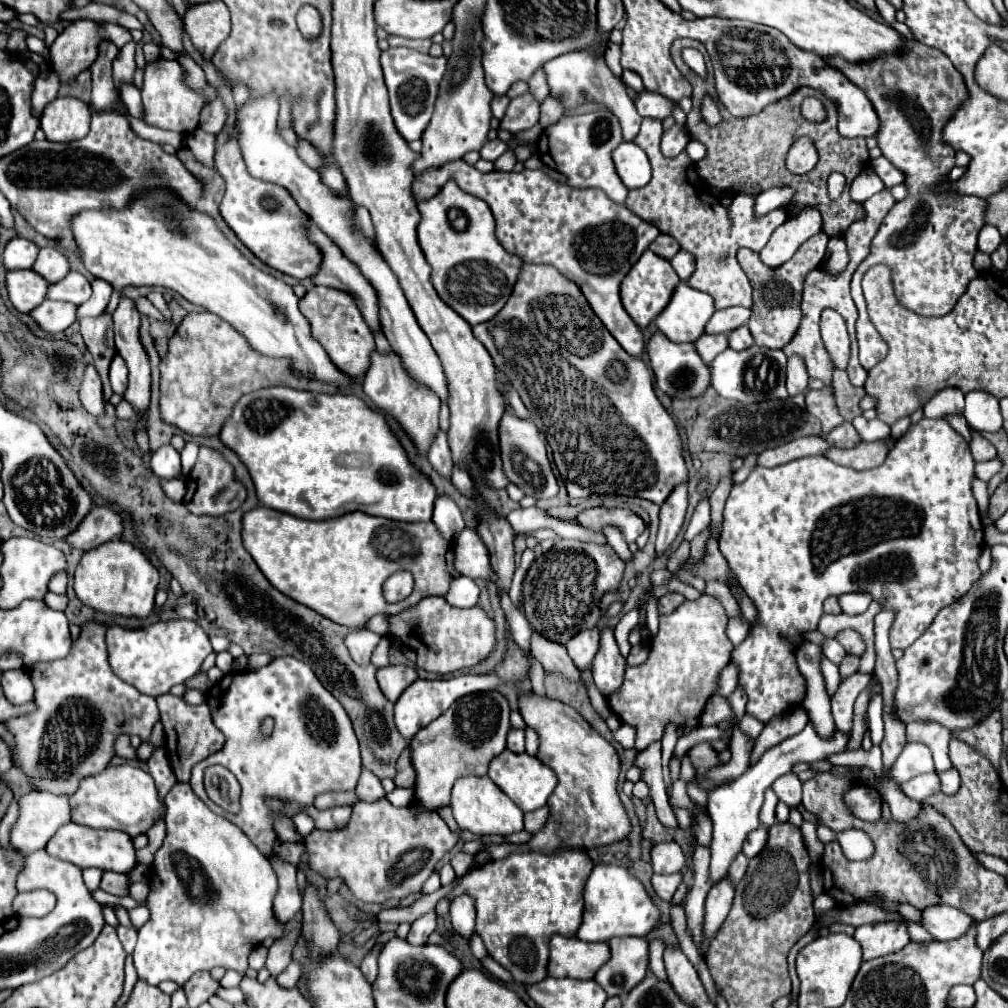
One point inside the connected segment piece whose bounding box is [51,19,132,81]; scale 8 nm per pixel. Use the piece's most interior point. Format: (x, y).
(77, 46)

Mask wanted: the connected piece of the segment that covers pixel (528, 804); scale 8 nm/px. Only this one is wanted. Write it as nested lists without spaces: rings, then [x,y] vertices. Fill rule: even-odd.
[[[505,749],[501,755],[493,757],[493,761],[489,763],[489,777],[495,781],[497,787],[501,787],[501,791],[505,791],[513,803],[519,805],[521,811],[529,813],[535,811],[539,807],[543,807],[549,799],[549,795],[553,793],[553,789],[557,787],[557,775],[551,767],[543,765],[537,757],[529,757],[527,753],[513,753],[509,749]]]

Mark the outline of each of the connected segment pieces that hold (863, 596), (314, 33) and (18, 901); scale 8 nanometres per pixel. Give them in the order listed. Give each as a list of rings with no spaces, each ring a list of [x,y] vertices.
[[[863,591],[845,593],[845,595],[839,597],[839,605],[841,605],[843,613],[847,613],[847,615],[859,615],[859,613],[865,613],[871,601],[873,601],[873,597],[871,597],[869,593],[863,593]]]
[[[311,5],[301,7],[299,13],[297,13],[297,27],[307,41],[317,39],[321,35],[321,15],[319,15],[319,11]]]
[[[47,889],[19,893],[13,901],[13,911],[19,917],[45,917],[55,907],[55,895]]]

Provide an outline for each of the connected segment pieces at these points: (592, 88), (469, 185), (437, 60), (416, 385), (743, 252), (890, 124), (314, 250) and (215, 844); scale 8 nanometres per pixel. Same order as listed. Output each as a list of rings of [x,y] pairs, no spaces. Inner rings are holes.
[[[603,49],[599,51],[597,59],[591,59],[591,55],[587,55],[585,51],[573,51],[567,55],[561,55],[559,59],[553,59],[549,63],[545,63],[545,75],[547,75],[547,85],[551,91],[551,97],[561,99],[565,109],[575,109],[581,103],[587,101],[597,101],[607,105],[619,119],[621,129],[623,129],[623,139],[625,141],[633,141],[633,137],[639,131],[639,123],[641,123],[641,115],[635,109],[635,103],[629,99],[625,85],[609,71],[609,67],[603,61]]]
[[[457,159],[453,163],[433,167],[419,173],[413,179],[413,197],[415,201],[429,200],[437,195],[443,185],[453,179],[461,191],[471,193],[473,197],[483,199],[495,217],[497,223],[497,239],[503,243],[503,247],[515,255],[521,255],[525,263],[547,263],[555,265],[563,275],[579,283],[581,291],[587,295],[587,301],[591,303],[593,311],[599,315],[603,325],[613,333],[613,337],[619,341],[619,345],[633,357],[639,357],[643,353],[645,341],[641,329],[635,325],[635,321],[627,315],[627,311],[621,305],[619,297],[619,285],[623,277],[629,273],[635,261],[643,255],[643,251],[651,245],[651,241],[659,235],[659,229],[651,223],[643,221],[635,213],[631,213],[625,205],[611,201],[605,191],[601,189],[571,189],[565,183],[553,181],[545,171],[531,171],[523,169],[521,173],[503,173],[503,171],[491,171],[481,173],[473,165],[467,165],[463,159]]]
[[[389,47],[381,53],[381,67],[385,75],[385,85],[389,89],[391,115],[395,119],[397,131],[405,141],[421,139],[427,127],[427,117],[433,111],[433,101],[437,99],[439,83],[445,73],[445,57],[423,55],[409,47]]]
[[[371,353],[371,367],[365,373],[365,383],[363,383],[365,393],[375,401],[375,405],[385,411],[387,415],[393,415],[405,431],[411,435],[415,445],[419,447],[421,453],[429,451],[429,445],[439,429],[437,417],[439,417],[439,397],[423,383],[419,383],[415,377],[407,373],[407,369],[401,363],[401,357],[397,353]]]
[[[823,231],[813,235],[797,249],[797,253],[785,265],[775,267],[775,269],[761,263],[759,255],[751,249],[743,247],[737,251],[737,259],[753,285],[753,307],[751,307],[753,315],[751,315],[747,327],[755,339],[755,345],[769,347],[769,349],[783,349],[793,339],[793,335],[797,333],[797,327],[801,323],[799,305],[801,305],[803,279],[805,279],[807,271],[811,271],[811,267],[817,267],[823,261],[827,241],[829,241],[829,237]]]
[[[903,39],[903,49],[899,55],[883,55],[875,57],[871,61],[863,63],[849,63],[841,55],[827,57],[823,59],[829,67],[841,71],[851,83],[855,83],[859,89],[863,89],[873,103],[879,119],[881,119],[881,129],[877,135],[879,149],[883,155],[905,175],[905,187],[907,187],[907,197],[899,203],[893,205],[893,209],[887,213],[883,219],[877,235],[871,241],[871,251],[863,259],[863,263],[857,267],[853,273],[851,281],[851,295],[857,305],[857,342],[859,348],[859,361],[861,365],[869,371],[873,365],[877,365],[885,355],[887,355],[887,343],[875,329],[875,325],[869,321],[863,291],[861,291],[861,277],[867,267],[875,263],[887,263],[893,269],[895,285],[897,285],[897,297],[905,307],[911,307],[919,315],[931,315],[931,317],[941,317],[947,315],[959,295],[967,289],[969,281],[977,275],[977,269],[973,267],[973,257],[977,251],[977,235],[981,227],[985,225],[985,211],[987,211],[987,201],[979,197],[969,197],[969,195],[959,195],[959,193],[937,193],[935,187],[949,183],[949,171],[955,167],[955,149],[949,147],[943,141],[943,127],[947,121],[957,113],[959,105],[969,99],[969,91],[963,83],[963,75],[953,67],[947,55],[943,55],[939,49],[931,49],[919,41],[909,41]]]
[[[233,123],[227,131],[219,131],[215,137],[215,167],[225,179],[227,193],[221,203],[221,215],[227,225],[237,233],[237,237],[269,267],[287,273],[295,279],[311,279],[323,261],[323,253],[315,243],[307,239],[307,219],[305,213],[297,207],[289,191],[277,183],[255,179],[247,173],[241,147],[237,143],[239,127]],[[261,197],[277,197],[281,207],[277,211],[265,211],[261,207]]]
[[[175,783],[173,789],[167,793],[165,797],[165,825],[167,825],[167,837],[163,841],[163,845],[159,847],[159,851],[155,853],[155,865],[151,867],[151,873],[155,871],[155,875],[151,875],[151,893],[147,897],[147,907],[151,909],[151,919],[139,929],[139,941],[133,953],[133,963],[135,963],[135,971],[139,975],[141,981],[149,983],[149,985],[159,985],[161,981],[175,981],[177,985],[183,985],[189,981],[189,977],[197,971],[211,971],[213,967],[225,967],[225,969],[233,969],[241,975],[245,975],[247,971],[247,957],[251,953],[251,949],[255,945],[259,945],[263,939],[273,937],[275,941],[283,937],[283,925],[273,917],[271,911],[271,903],[277,891],[277,879],[275,879],[275,871],[271,867],[271,863],[267,861],[267,857],[263,857],[259,853],[259,849],[251,843],[251,839],[235,825],[231,823],[227,817],[213,813],[193,791],[189,783]]]

